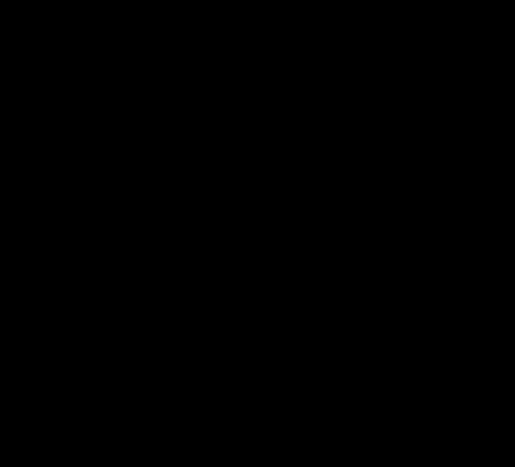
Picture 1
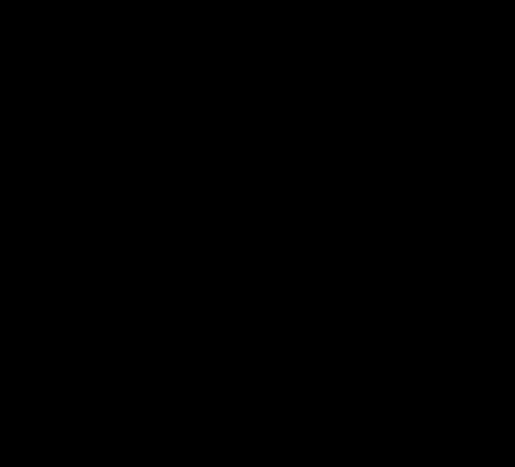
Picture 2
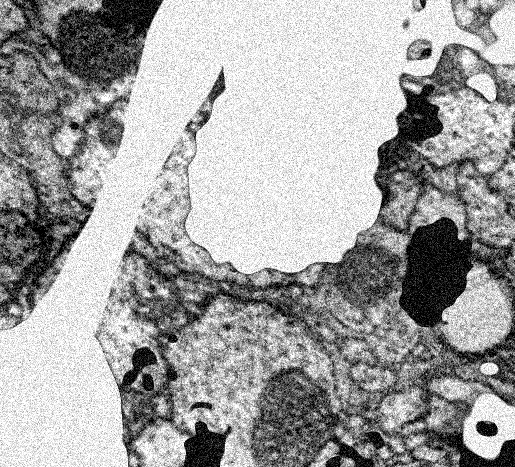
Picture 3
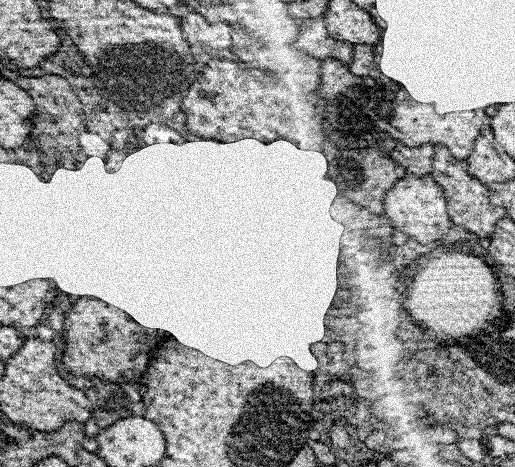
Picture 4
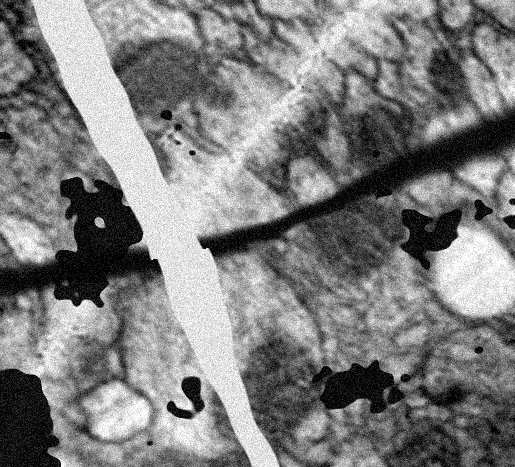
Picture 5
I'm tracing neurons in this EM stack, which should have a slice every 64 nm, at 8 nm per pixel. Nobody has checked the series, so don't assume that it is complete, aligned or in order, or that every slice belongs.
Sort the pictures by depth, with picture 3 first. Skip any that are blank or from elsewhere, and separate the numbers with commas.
3, 5, 4

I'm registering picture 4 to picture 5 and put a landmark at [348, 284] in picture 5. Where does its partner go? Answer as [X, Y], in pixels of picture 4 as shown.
[341, 316]

